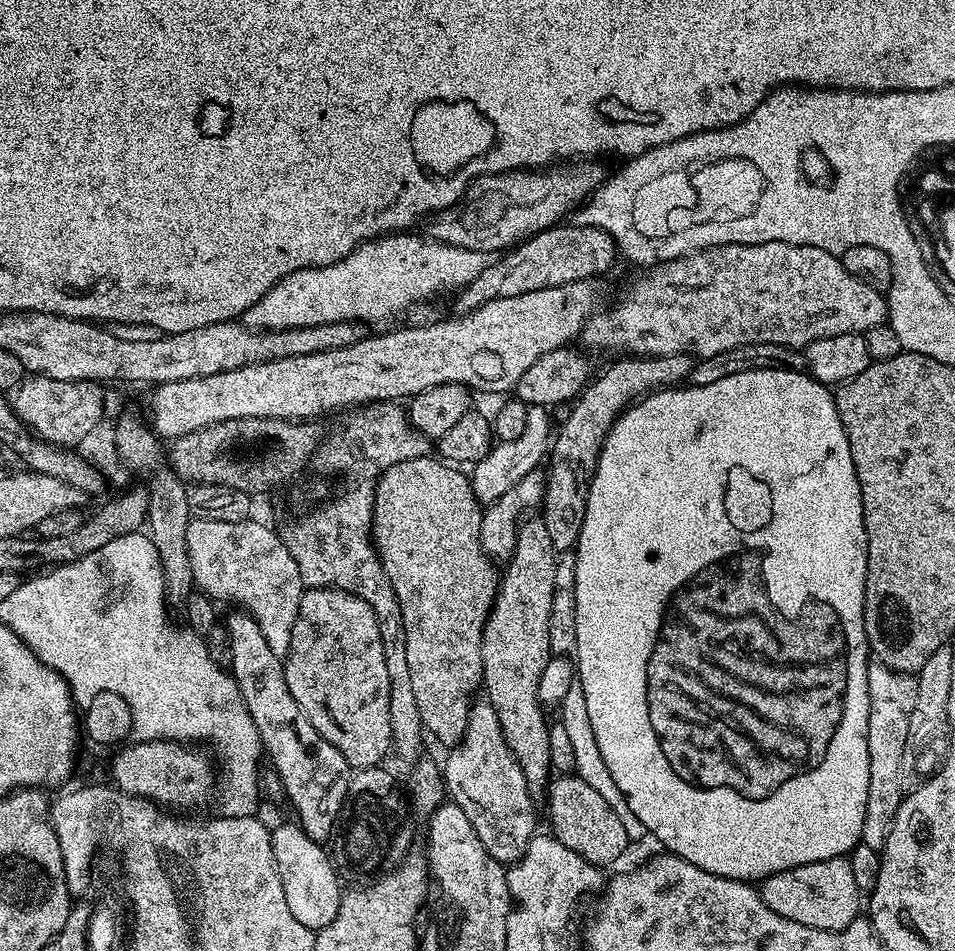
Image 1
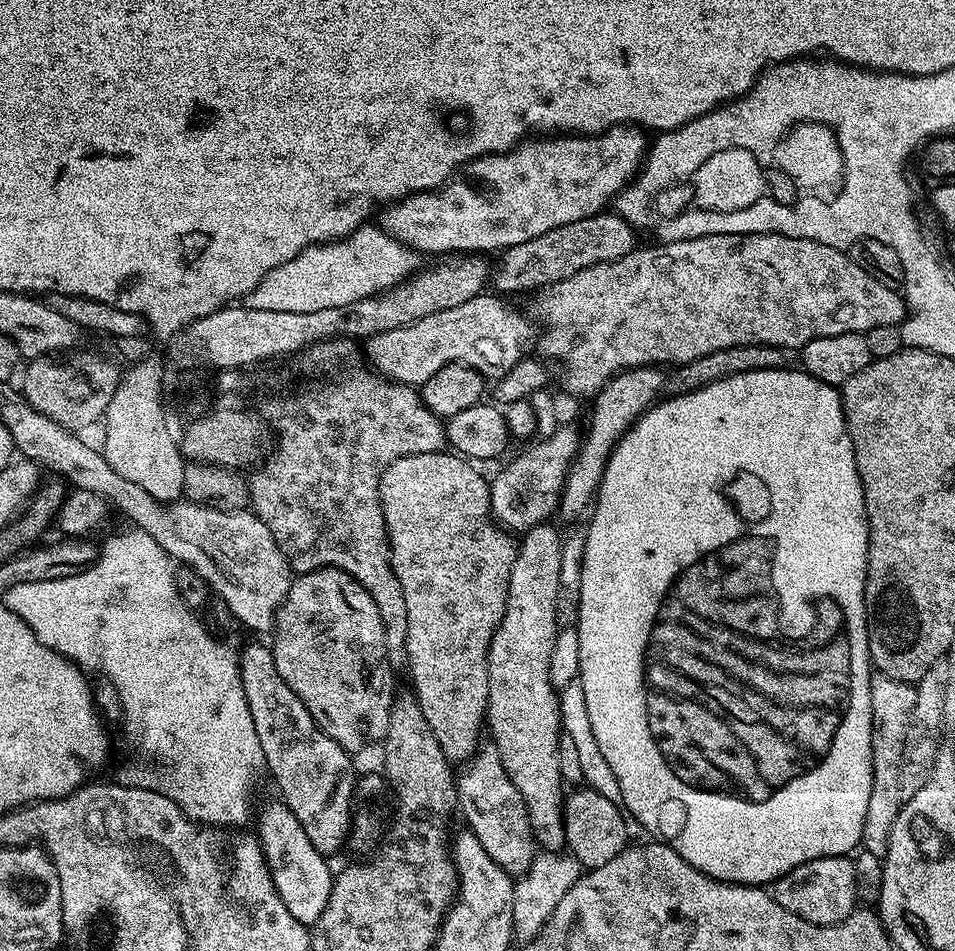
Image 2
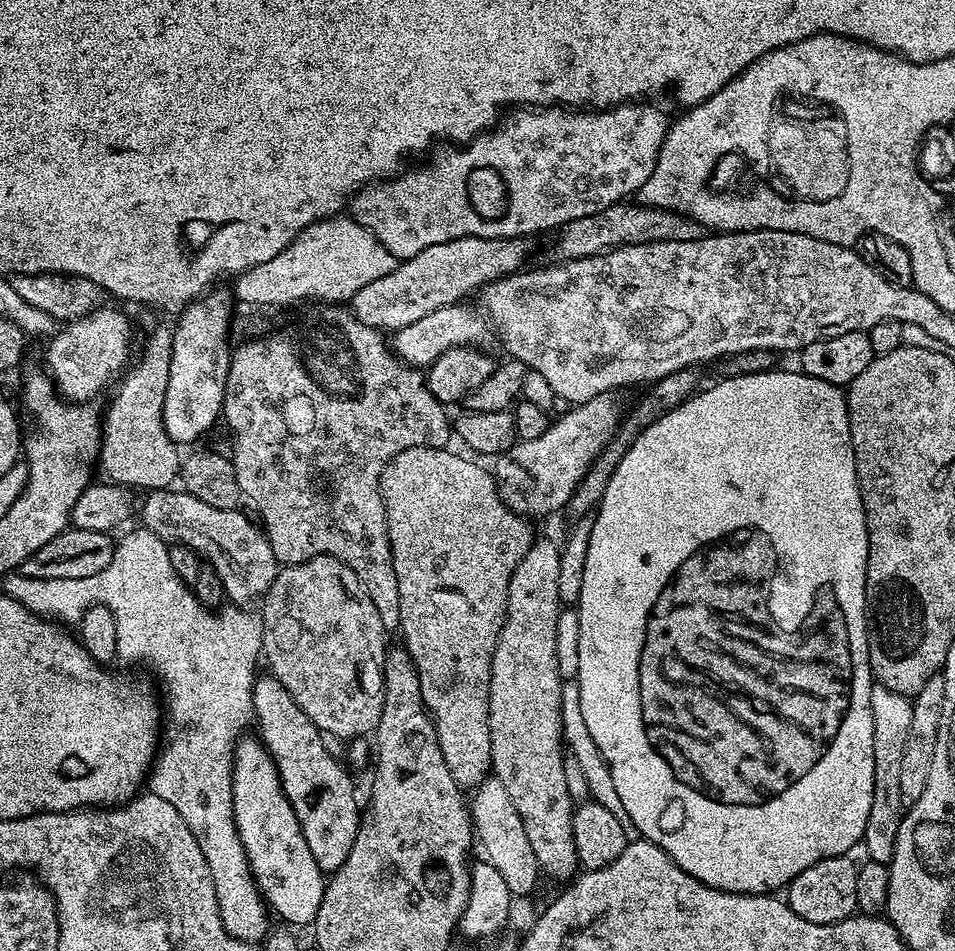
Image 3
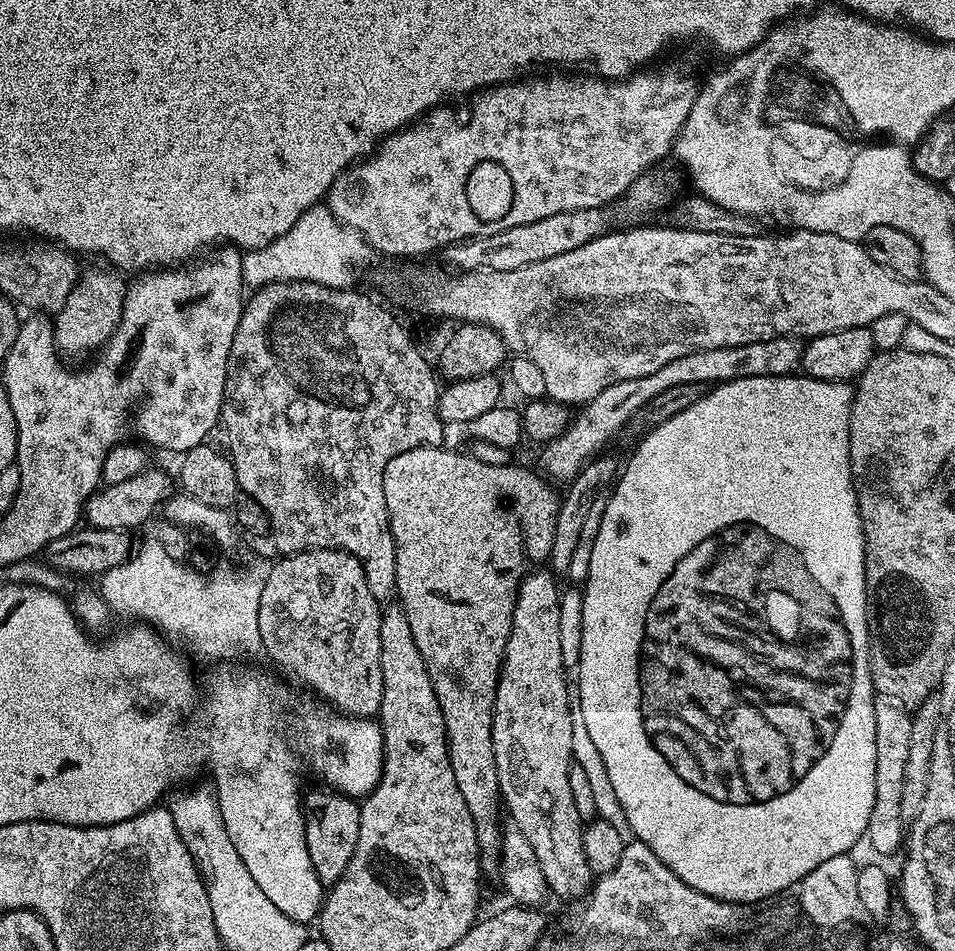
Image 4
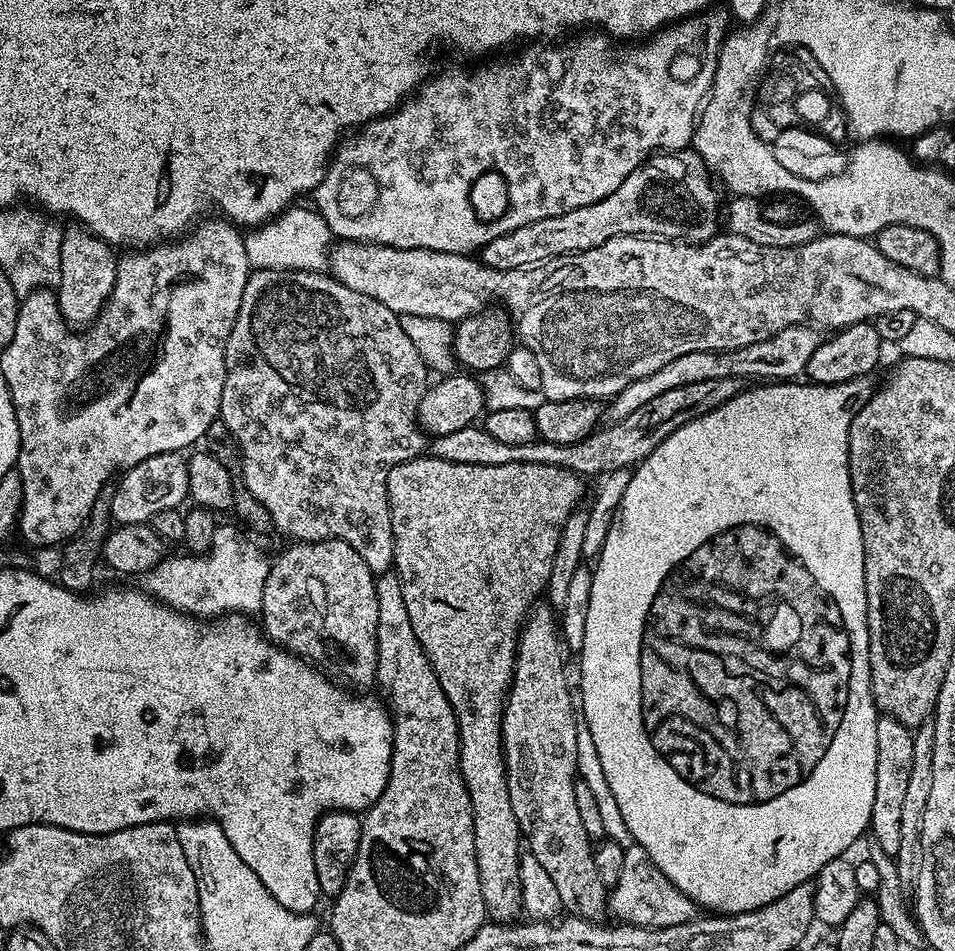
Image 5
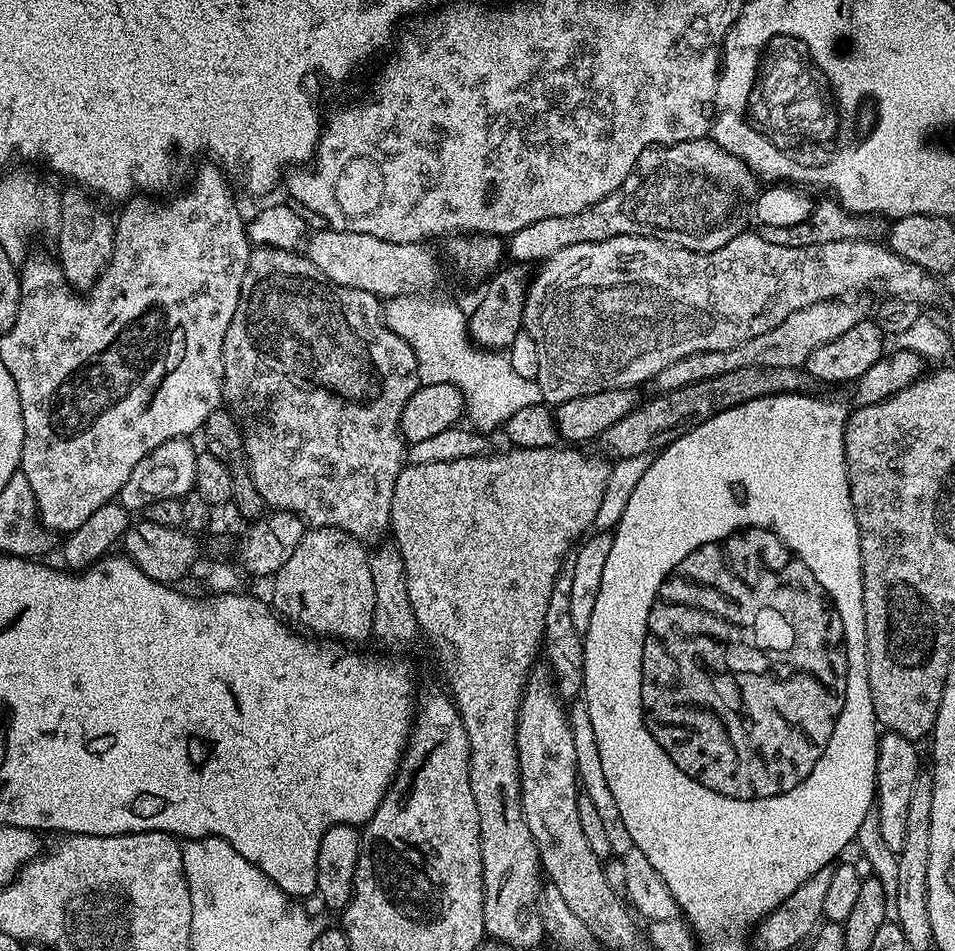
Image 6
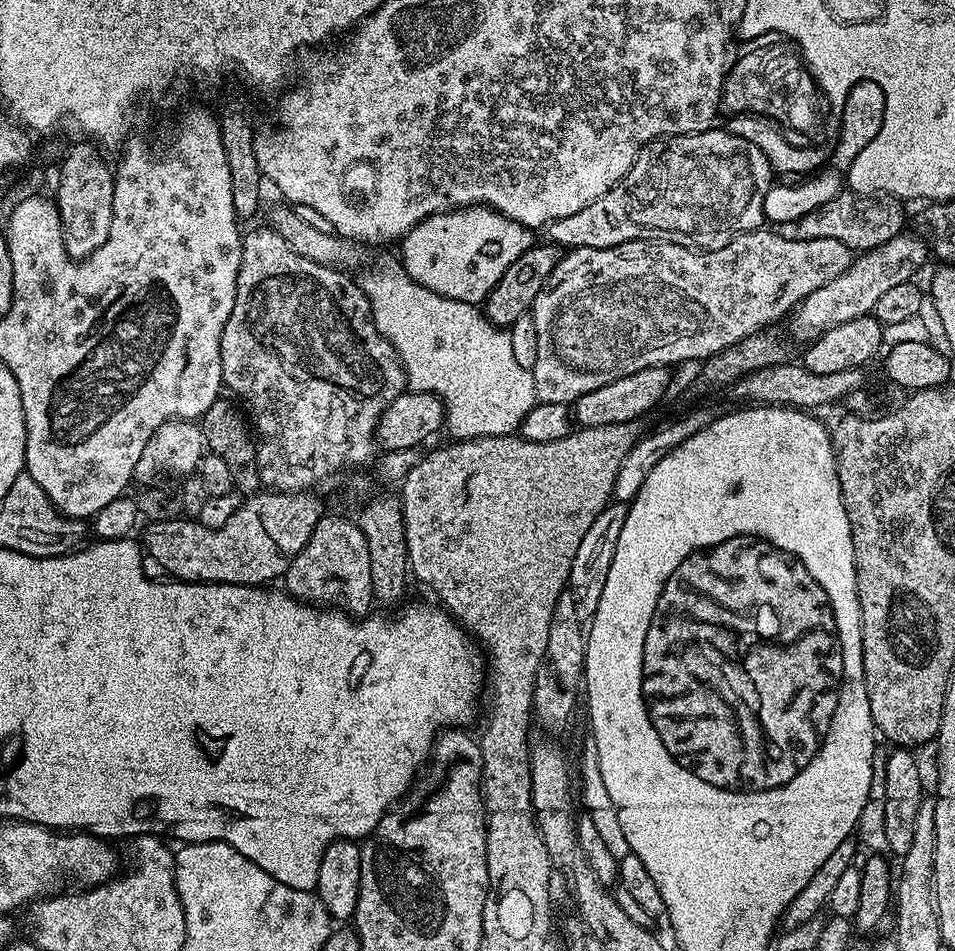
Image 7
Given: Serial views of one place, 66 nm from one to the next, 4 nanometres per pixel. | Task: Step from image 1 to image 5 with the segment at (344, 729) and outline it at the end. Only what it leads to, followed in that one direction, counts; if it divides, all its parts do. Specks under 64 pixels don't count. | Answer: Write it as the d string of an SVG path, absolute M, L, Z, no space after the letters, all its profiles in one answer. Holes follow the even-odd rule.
M341 540L292 542L277 560L271 561L266 586L262 590L262 606L258 613L262 631L269 640L293 652L301 660L319 666L329 677L352 684L377 683L375 635L378 623L377 577L362 562L362 554Z

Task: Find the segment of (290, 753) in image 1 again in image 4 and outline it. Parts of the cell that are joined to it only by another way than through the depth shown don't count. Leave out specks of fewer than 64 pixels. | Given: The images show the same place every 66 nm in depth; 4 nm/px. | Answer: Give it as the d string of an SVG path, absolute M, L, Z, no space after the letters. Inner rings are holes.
M320 786L317 792L303 797L304 829L306 830L306 850L310 850L310 862L314 866L314 874L318 874L318 882L325 889L333 888L342 878L346 866L350 866L350 858L354 858L354 850L358 846L360 833L360 804L351 795L335 791L327 786Z

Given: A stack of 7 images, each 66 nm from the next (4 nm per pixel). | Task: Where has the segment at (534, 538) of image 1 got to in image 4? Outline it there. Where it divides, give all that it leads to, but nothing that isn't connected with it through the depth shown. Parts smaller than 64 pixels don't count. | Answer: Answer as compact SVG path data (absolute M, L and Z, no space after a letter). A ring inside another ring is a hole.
M529 571L528 575L520 583L516 590L516 605L512 615L512 629L510 638L506 642L504 658L500 662L500 681L496 687L496 697L494 698L494 710L492 712L492 741L494 742L494 762L498 766L498 786L500 787L500 799L503 807L510 815L511 823L522 830L526 842L534 846L534 854L538 854L538 866L542 866L542 874L546 874L546 882L553 893L556 892L564 900L576 900L588 895L590 885L594 877L590 866L586 862L586 854L582 850L582 838L584 837L584 824L581 821L578 809L574 806L574 798L570 795L570 766L574 762L572 759L572 743L574 742L574 726L572 725L572 707L568 701L570 689L568 689L568 680L566 669L562 662L561 635L559 633L559 604L562 593L561 586L556 585L557 577L551 571L536 572Z

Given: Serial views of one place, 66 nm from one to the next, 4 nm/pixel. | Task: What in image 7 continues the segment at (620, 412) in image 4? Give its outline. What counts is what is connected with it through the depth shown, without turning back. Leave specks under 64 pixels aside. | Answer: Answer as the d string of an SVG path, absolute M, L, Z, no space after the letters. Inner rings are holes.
M910 232L900 233L882 246L859 253L843 274L832 279L826 286L812 291L800 305L797 305L790 318L793 336L798 340L804 340L803 342L811 342L828 329L873 313L878 299L891 287L909 283L927 256L930 256L927 241Z

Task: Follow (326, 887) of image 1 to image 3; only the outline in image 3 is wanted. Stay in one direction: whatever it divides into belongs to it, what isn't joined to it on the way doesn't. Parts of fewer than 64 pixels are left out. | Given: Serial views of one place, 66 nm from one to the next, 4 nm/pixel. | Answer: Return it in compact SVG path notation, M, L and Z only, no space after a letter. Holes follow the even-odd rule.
M244 738L236 745L236 754L232 757L232 805L236 829L246 850L248 864L252 867L252 877L260 887L260 895L264 897L269 909L275 915L277 912L288 924L311 925L318 914L318 906L322 906L326 876L321 872L318 862L314 862L314 854L310 854L306 838L302 838L298 818L284 796L276 763L259 739Z

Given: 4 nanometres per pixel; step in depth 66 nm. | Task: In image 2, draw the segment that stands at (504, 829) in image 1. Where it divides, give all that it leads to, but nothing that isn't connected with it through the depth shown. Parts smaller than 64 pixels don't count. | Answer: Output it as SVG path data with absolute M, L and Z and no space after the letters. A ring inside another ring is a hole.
M488 742L476 749L476 755L459 769L456 776L456 802L459 811L464 811L467 827L476 835L478 842L482 842L482 850L502 866L509 876L519 878L530 870L532 859L538 854L538 845L532 836L530 814L526 814L526 802L522 802L522 794L518 794L518 786L510 782L510 774L506 774L506 766L502 766L502 758L498 754L495 744Z

